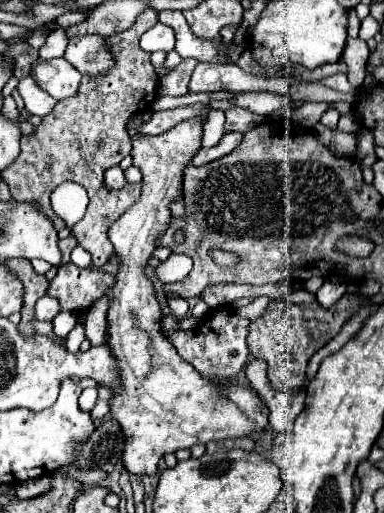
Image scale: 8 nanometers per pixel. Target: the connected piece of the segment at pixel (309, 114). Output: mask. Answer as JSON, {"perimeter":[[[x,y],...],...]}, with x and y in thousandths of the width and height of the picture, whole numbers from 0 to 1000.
{"perimeter":[[[799,199],[779,211],[766,214],[758,232],[771,242],[789,248],[810,248],[833,236],[841,220],[862,207],[852,199]]]}

